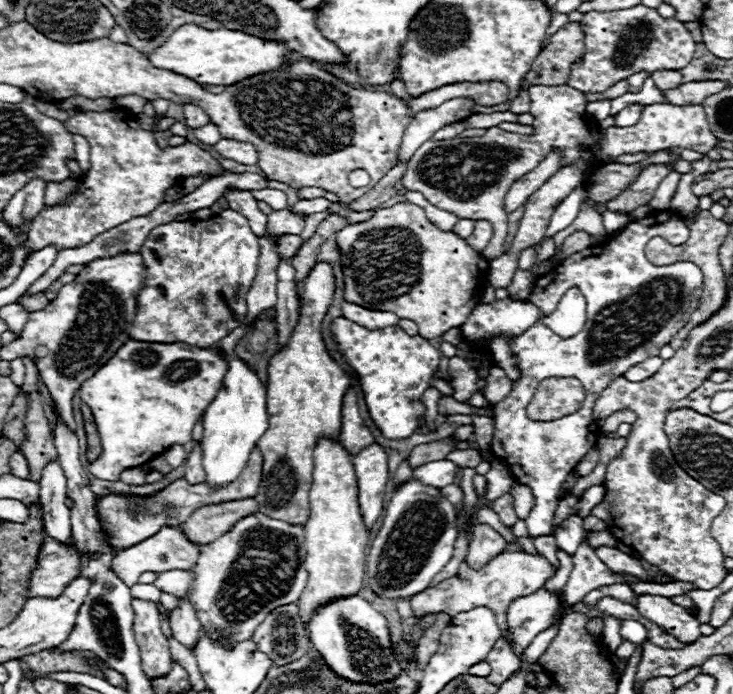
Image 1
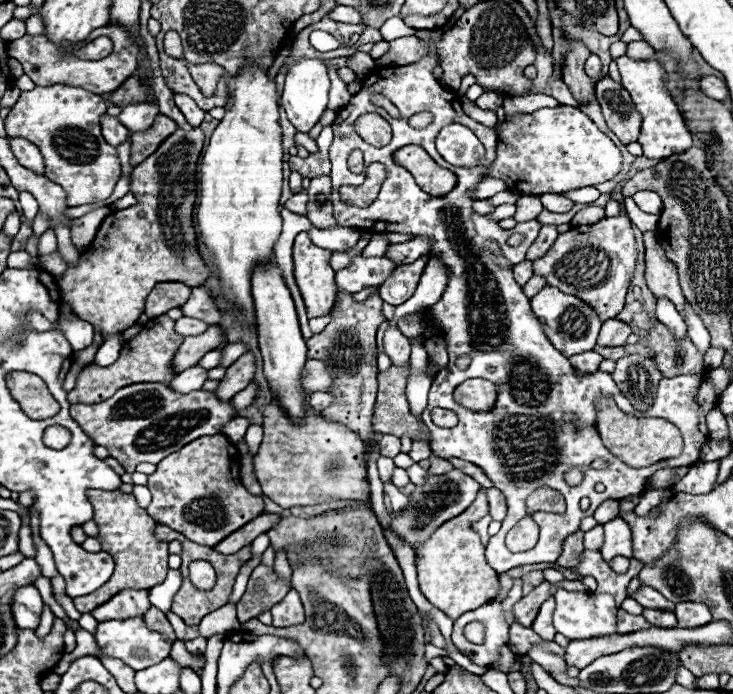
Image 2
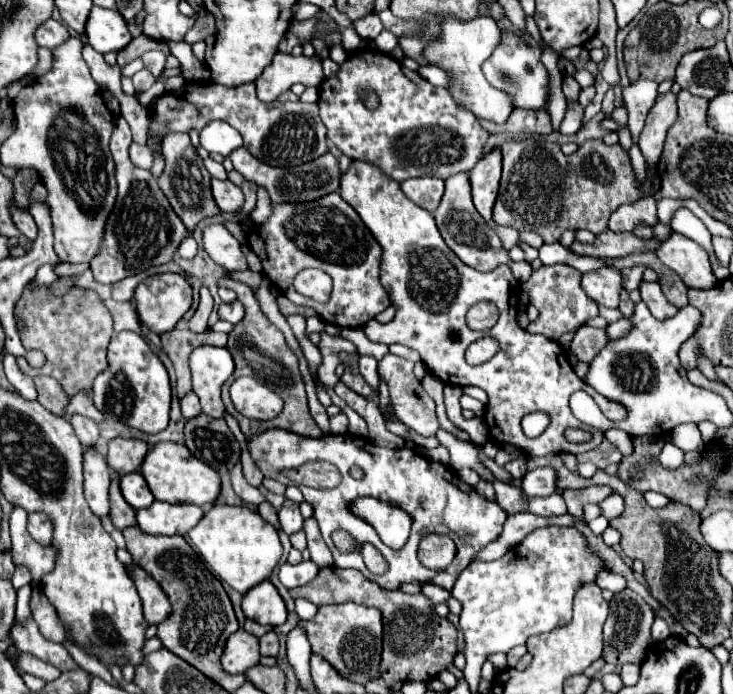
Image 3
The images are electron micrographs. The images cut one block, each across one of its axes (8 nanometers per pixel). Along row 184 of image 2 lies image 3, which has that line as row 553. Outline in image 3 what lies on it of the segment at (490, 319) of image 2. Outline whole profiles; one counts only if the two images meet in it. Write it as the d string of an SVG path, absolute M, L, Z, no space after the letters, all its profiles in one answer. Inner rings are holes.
M268 430L262 432L260 436L254 436L248 444L250 454L254 458L254 462L258 464L258 468L262 470L262 474L266 478L274 478L280 480L282 484L290 486L292 480L288 476L282 474L282 470L288 468L298 468L304 462L310 460L328 460L332 462L340 474L342 474L342 482L332 488L332 490L316 490L316 488L306 488L300 486L306 502L314 508L314 518L320 526L322 538L326 540L328 548L334 554L334 566L338 568L356 568L360 570L364 576L368 576L370 580L378 582L382 588L386 590L396 590L400 584L404 582L432 582L432 584L440 584L444 588L452 590L452 584L456 582L456 576L472 562L472 558L492 540L498 538L498 534L502 532L504 520L506 520L506 512L496 504L490 502L486 498L482 498L470 484L466 484L452 468L448 468L446 464L438 464L438 462L430 462L426 460L422 454L418 454L414 448L398 448L398 450L390 450L390 448L380 448L376 444L372 444L368 438L362 436L352 436L352 434L332 434L332 436L322 436L316 440L308 440L302 436L294 436L292 432L284 432L284 430ZM358 466L362 468L364 476L360 480L350 476L350 468ZM360 496L372 496L384 502L390 502L398 508L402 508L404 512L410 514L412 518L412 532L408 542L404 544L404 548L400 550L392 550L386 544L382 544L382 540L378 538L376 530L366 524L364 520L356 518L350 510L348 510L348 502L360 498ZM334 530L346 530L352 534L352 538L358 544L370 542L374 544L386 564L388 570L384 574L372 574L368 572L368 568L362 562L360 552L340 552L330 534ZM426 534L446 534L454 540L456 544L456 556L454 562L446 568L446 570L430 570L426 566L420 564L418 560L418 544L422 540L422 536Z

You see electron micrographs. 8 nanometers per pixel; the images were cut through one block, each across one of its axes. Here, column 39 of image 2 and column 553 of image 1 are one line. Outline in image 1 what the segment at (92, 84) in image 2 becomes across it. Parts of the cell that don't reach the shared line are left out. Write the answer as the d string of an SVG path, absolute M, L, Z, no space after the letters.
M578 22L562 26L544 46L526 74L524 84L568 84L570 64L584 54L584 34Z

